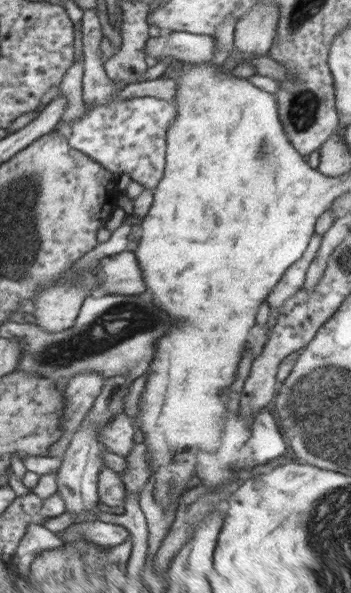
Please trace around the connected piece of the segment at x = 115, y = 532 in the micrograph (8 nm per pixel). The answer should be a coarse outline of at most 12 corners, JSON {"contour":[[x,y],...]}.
{"contour":[[104,521],[70,525],[57,536],[65,543],[79,535],[110,549],[130,537],[126,528]]}

